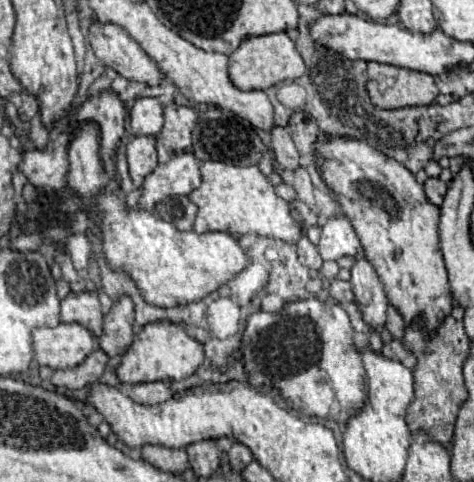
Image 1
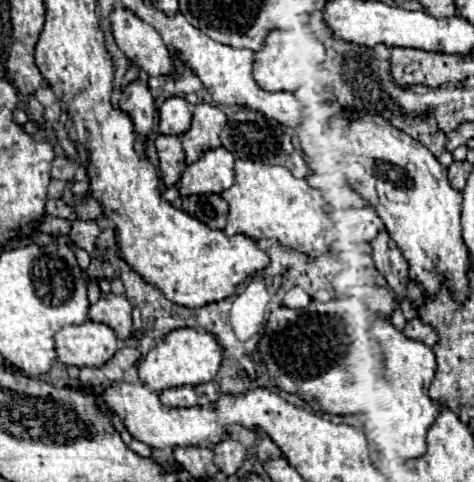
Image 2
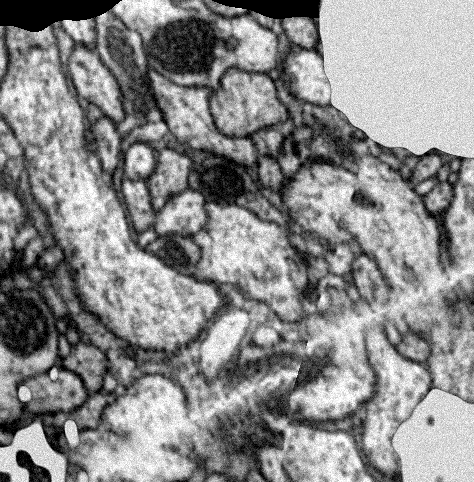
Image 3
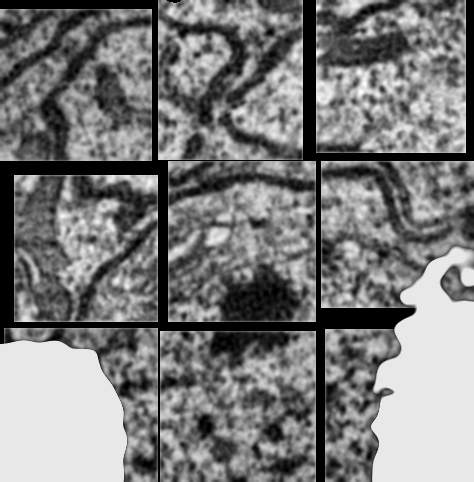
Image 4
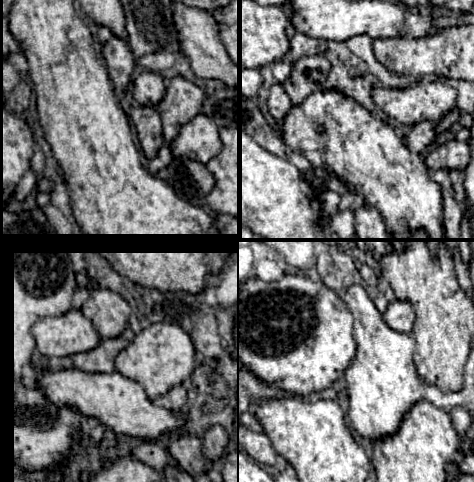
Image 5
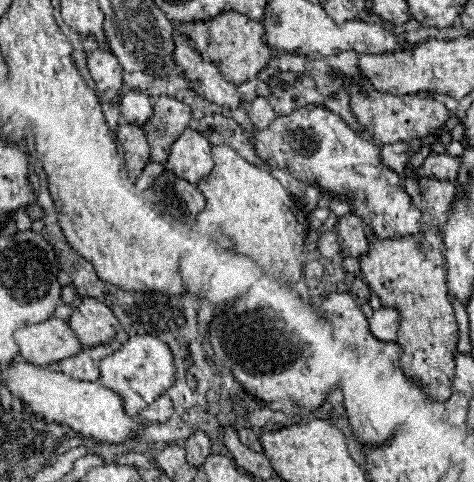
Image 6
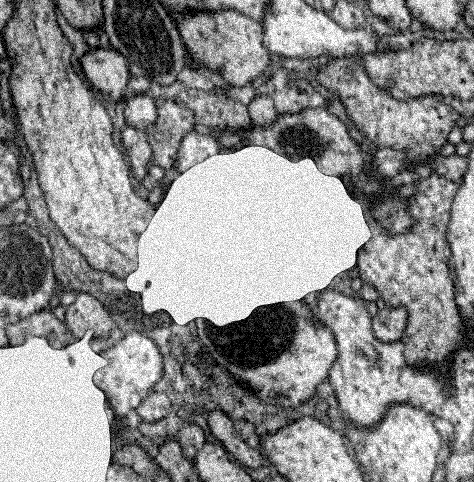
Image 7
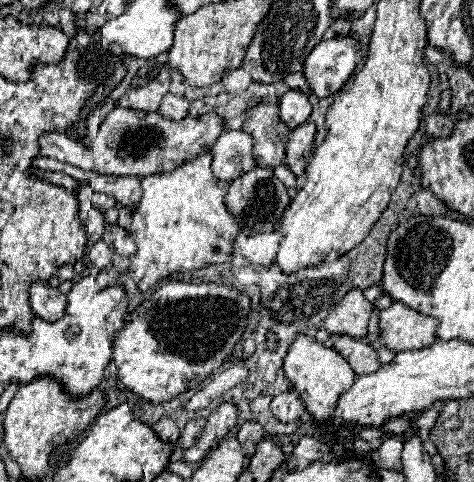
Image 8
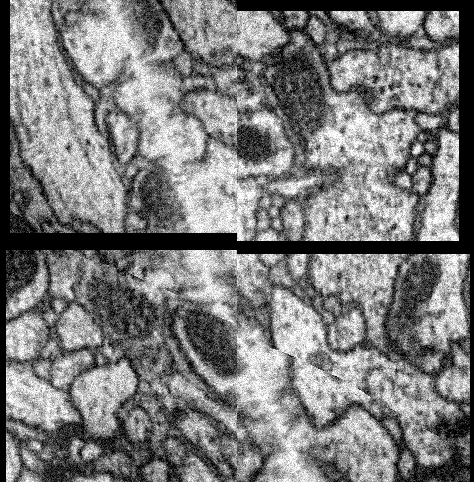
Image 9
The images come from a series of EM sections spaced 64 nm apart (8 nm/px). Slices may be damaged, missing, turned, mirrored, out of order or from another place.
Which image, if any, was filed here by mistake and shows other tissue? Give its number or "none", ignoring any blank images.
4

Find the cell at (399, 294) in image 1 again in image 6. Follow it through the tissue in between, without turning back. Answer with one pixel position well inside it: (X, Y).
(319, 149)

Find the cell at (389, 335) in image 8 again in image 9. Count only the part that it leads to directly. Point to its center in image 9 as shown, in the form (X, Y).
(20, 340)

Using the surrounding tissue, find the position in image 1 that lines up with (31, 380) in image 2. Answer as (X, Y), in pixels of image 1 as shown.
(3, 380)

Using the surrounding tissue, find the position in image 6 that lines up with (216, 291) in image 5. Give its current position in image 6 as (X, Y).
(203, 300)

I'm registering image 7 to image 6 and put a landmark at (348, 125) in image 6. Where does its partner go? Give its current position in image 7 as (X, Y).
(353, 129)

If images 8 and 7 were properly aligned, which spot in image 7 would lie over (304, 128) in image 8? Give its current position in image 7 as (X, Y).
(130, 130)

